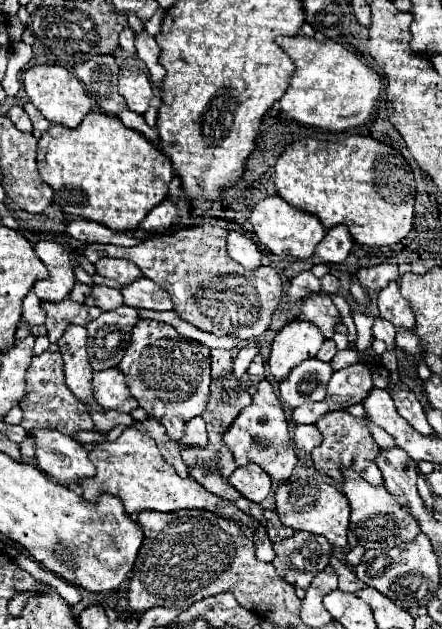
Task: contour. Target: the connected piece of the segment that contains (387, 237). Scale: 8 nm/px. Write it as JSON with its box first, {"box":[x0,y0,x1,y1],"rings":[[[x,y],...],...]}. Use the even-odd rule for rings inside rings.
{"box":[274,135,416,247],"rings":[[[350,135],[336,143],[318,141],[318,139],[306,137],[292,143],[276,161],[274,167],[274,183],[276,193],[288,201],[292,207],[312,213],[320,219],[320,223],[330,229],[334,225],[348,225],[350,235],[354,241],[370,247],[384,247],[400,243],[412,229],[414,221],[414,199],[416,199],[416,183],[414,173],[404,159],[402,153],[396,149],[362,135]]]}

